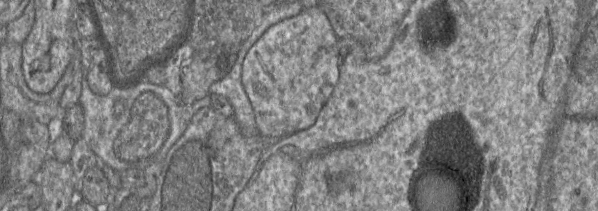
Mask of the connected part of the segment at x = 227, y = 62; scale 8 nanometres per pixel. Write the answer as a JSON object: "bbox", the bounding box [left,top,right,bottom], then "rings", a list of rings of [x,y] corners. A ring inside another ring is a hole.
{"bbox":[181,44,240,105],"rings":[[[224,44],[195,52],[181,68],[181,101],[191,105],[208,95],[211,84],[222,79],[231,70],[240,45]]]}

